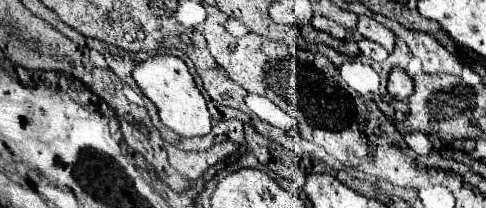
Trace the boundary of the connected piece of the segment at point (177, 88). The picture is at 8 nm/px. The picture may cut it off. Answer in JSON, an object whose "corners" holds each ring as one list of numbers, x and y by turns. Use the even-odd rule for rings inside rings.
{"corners":[[157,55,147,61,141,61,133,69,133,79,139,85,141,93,157,107,161,123,175,131,181,137,197,137,207,135,213,129,211,113,207,109,207,101,203,99,201,91,195,85,193,75,189,73,189,67,185,61,173,55]]}

